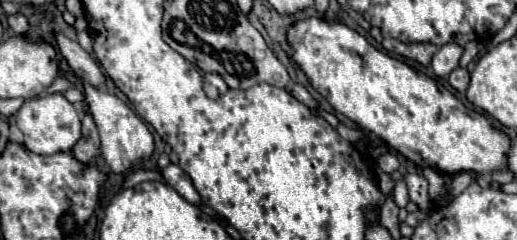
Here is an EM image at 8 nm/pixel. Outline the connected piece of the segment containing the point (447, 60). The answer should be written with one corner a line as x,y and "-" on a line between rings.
447,43
447,45
443,45
443,47
433,55
433,61
431,61
433,73
435,73
437,77
449,75
449,73
459,65
461,53
463,53
463,47
457,45
457,43

